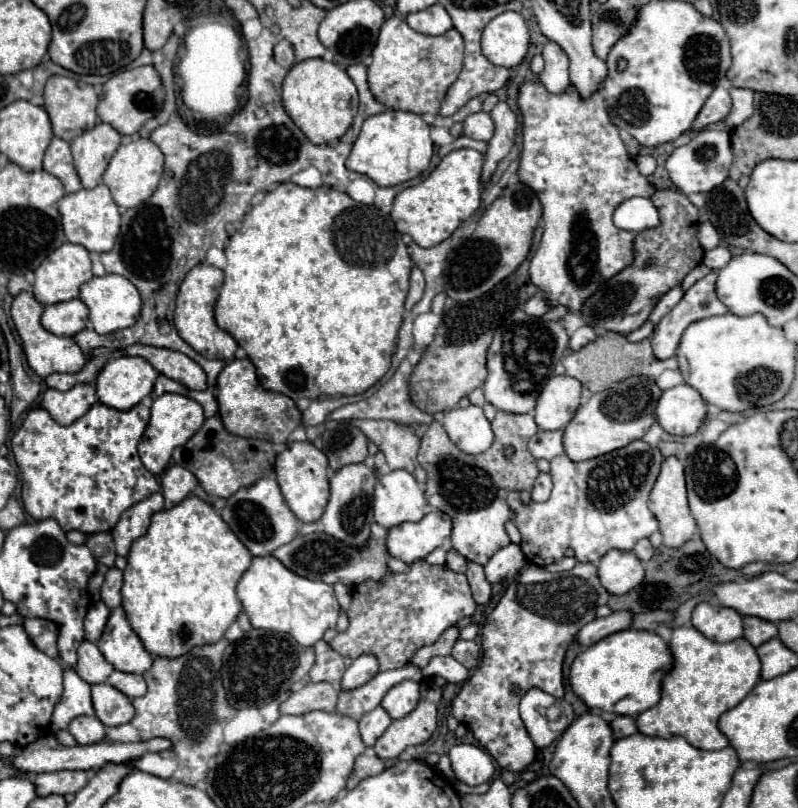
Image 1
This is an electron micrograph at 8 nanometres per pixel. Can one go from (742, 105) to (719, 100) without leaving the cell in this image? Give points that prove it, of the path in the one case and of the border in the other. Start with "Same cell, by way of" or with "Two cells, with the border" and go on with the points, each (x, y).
Two cells, with the border (708, 129), (710, 125), (715, 125), (716, 123), (726, 120), (727, 116), (731, 113), (732, 100), (731, 95), (729, 94), (728, 86)

